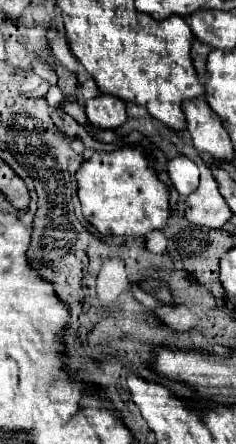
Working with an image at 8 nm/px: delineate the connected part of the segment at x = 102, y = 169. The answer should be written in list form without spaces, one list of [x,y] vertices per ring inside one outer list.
[[[141,148],[95,152],[77,170],[77,184],[83,216],[101,234],[143,238],[151,230],[163,230],[167,226],[171,216],[169,190],[157,178],[147,154]]]

